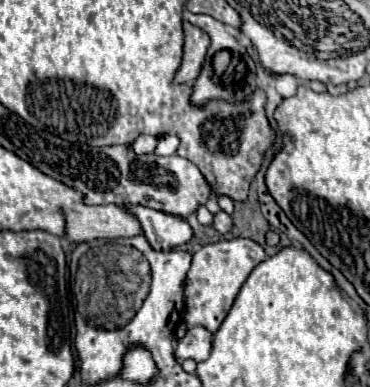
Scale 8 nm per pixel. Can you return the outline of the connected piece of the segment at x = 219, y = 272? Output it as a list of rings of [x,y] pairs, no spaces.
[[[251,239],[217,241],[201,247],[193,255],[193,263],[185,279],[185,321],[189,327],[205,327],[209,333],[215,333],[227,317],[241,285],[253,267],[257,267],[265,257],[263,247]]]

